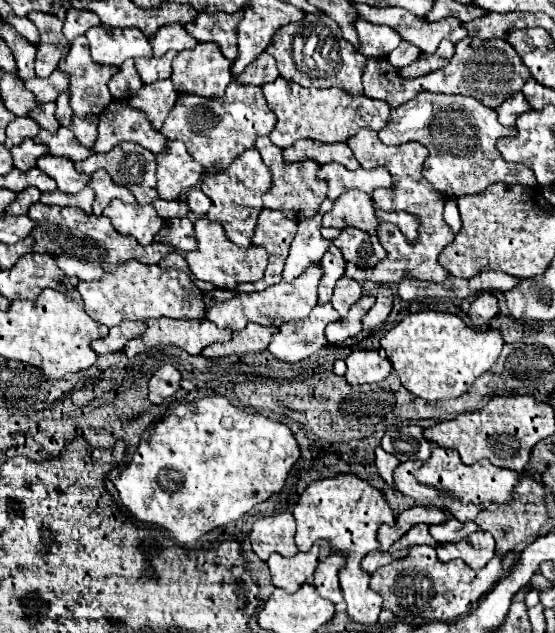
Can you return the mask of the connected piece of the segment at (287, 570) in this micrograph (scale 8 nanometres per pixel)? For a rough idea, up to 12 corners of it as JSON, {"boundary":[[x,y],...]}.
{"boundary":[[328,540],[292,558],[267,560],[272,584],[286,592],[312,584],[322,560],[332,552]]}

